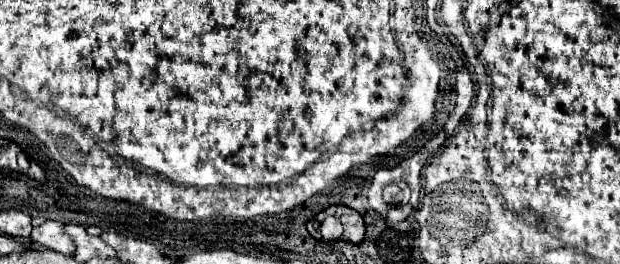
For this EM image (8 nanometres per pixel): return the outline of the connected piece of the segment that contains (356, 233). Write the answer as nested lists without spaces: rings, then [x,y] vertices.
[[[332,205],[324,211],[324,215],[336,215],[342,221],[342,225],[344,225],[342,241],[360,243],[364,239],[364,221],[362,221],[360,213],[356,213],[354,209],[344,207],[344,205]]]

